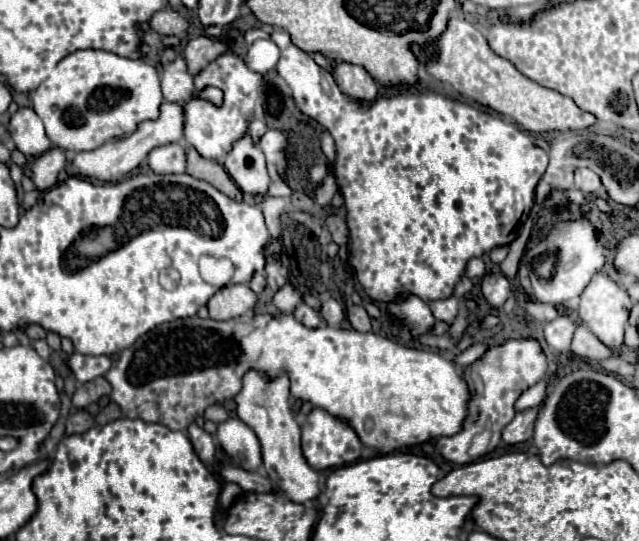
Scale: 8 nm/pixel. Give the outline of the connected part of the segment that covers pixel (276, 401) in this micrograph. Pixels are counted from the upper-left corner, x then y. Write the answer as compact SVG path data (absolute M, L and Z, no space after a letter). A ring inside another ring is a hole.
M258 369L246 371L242 377L242 391L234 397L236 415L256 433L262 447L262 461L272 483L294 503L306 503L316 499L320 493L318 473L308 465L302 455L300 445L300 425L294 419L294 411L290 405L290 387L288 375L280 373L278 377L270 377Z

